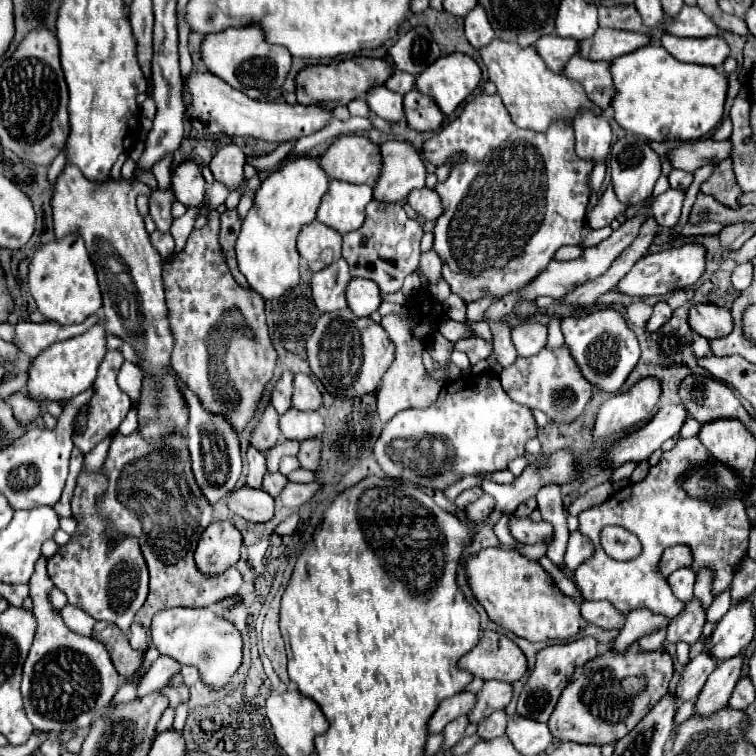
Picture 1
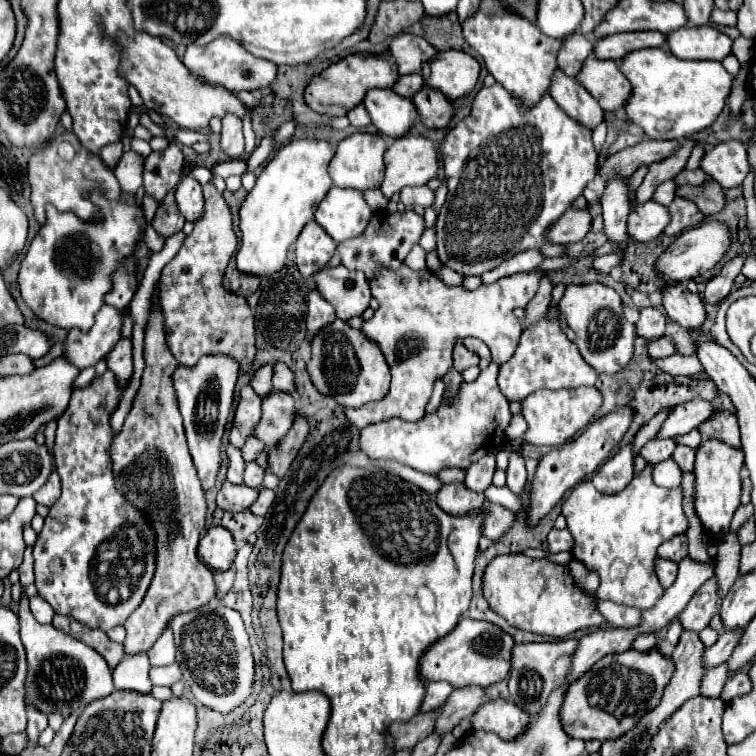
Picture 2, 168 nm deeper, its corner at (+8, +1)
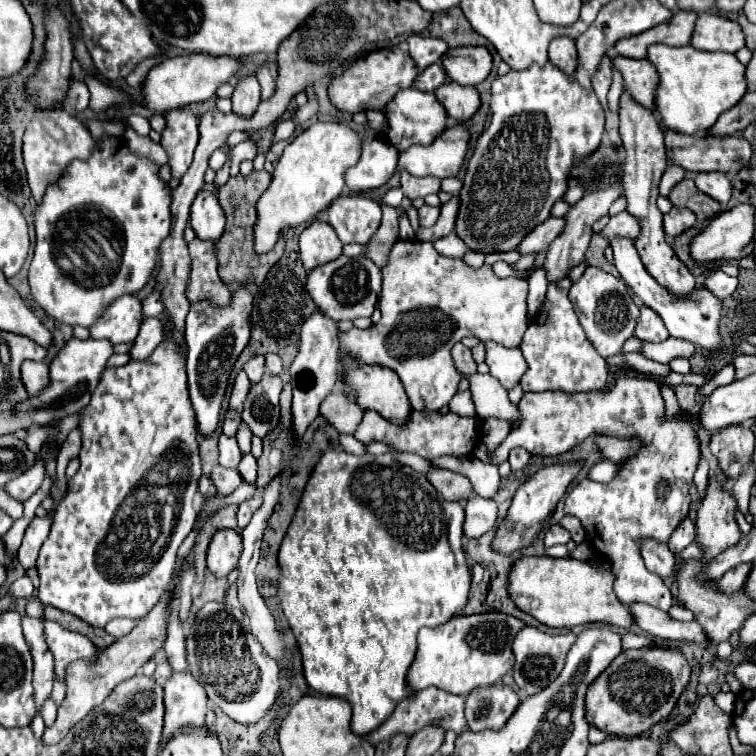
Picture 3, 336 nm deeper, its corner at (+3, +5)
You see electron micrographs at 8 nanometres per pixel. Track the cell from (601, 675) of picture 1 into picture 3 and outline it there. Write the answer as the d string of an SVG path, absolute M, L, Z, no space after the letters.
M649 646L641 650L627 650L621 652L609 668L589 686L587 690L587 720L589 724L597 726L599 730L613 734L613 736L635 736L647 732L651 726L655 726L659 720L667 718L671 710L675 708L679 696L687 688L691 678L691 664L683 656L679 648L659 648L659 646Z

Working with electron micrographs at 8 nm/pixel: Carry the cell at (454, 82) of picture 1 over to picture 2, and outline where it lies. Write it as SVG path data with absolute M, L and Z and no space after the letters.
M446 50L424 64L420 74L424 76L426 86L438 88L450 102L454 102L476 86L480 64L466 52Z

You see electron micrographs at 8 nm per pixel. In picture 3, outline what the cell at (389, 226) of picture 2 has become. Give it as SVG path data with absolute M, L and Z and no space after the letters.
M425 204L423 208L419 208L419 224L421 226L433 226L439 218L439 212L441 212L439 206L427 206Z

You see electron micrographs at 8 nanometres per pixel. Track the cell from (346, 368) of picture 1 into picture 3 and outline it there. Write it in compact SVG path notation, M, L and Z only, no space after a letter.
M363 366L341 374L341 380L357 388L357 404L377 410L391 424L405 424L411 416L411 404L399 376L381 366Z

